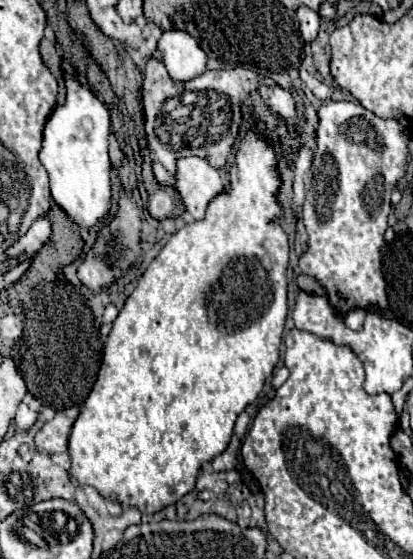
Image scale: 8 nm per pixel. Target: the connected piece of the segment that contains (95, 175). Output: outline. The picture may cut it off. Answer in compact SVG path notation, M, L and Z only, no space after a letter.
M64 75L66 81L66 103L56 107L44 125L44 139L42 139L42 153L40 161L50 175L50 189L52 199L56 205L66 211L66 215L82 229L90 231L94 225L102 223L110 215L112 205L112 181L110 181L110 153L108 153L108 135L110 135L110 113L108 109L90 93L90 89L82 87L70 75Z

